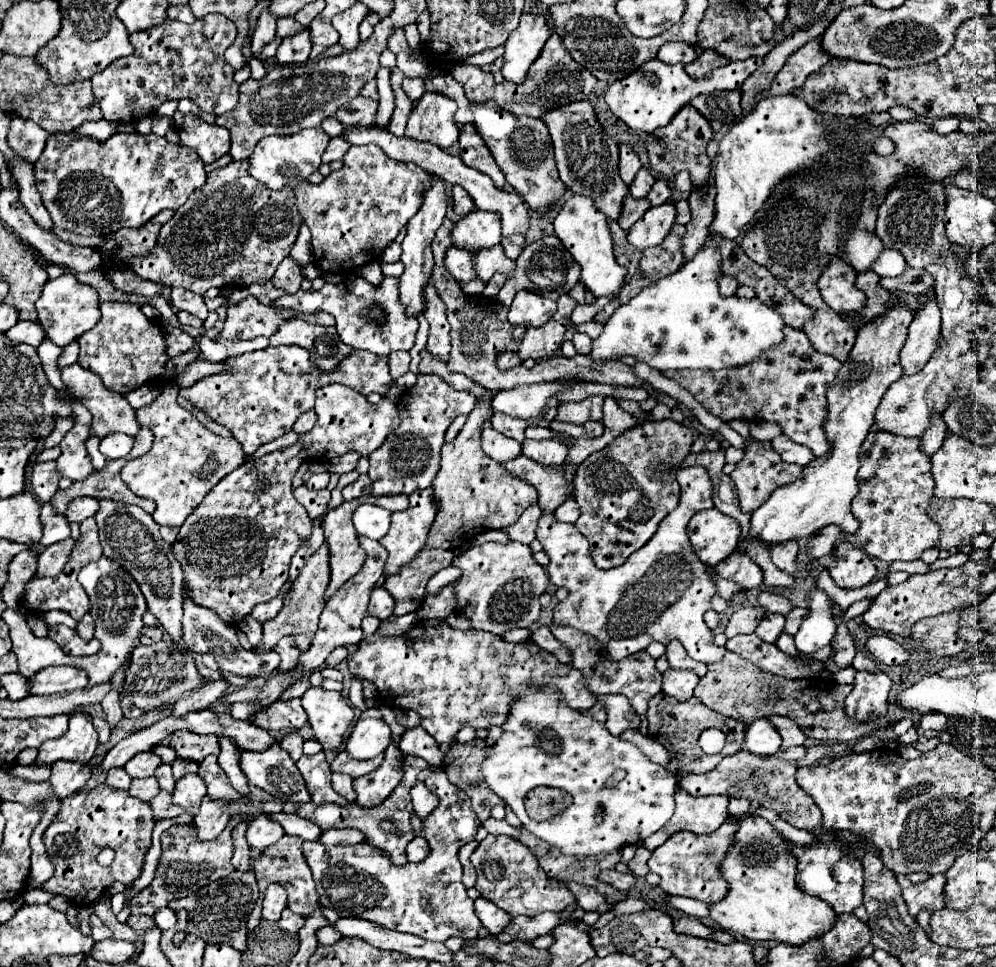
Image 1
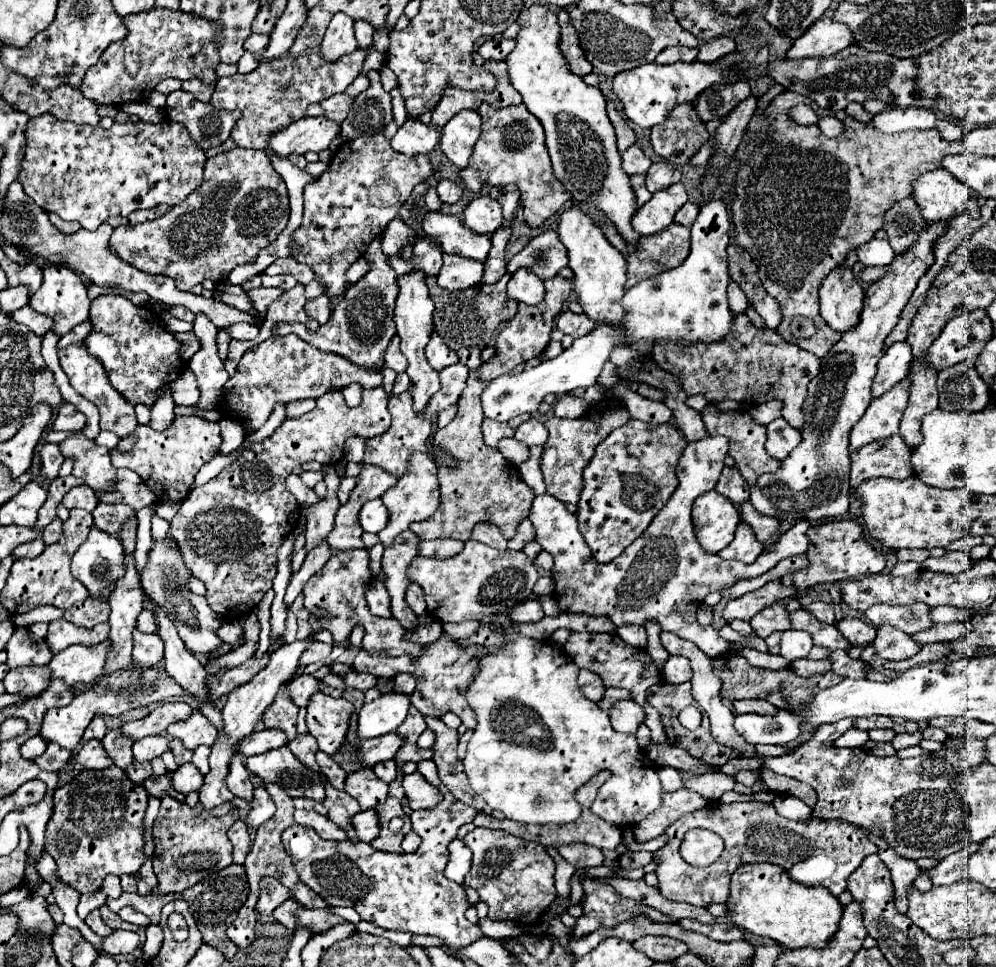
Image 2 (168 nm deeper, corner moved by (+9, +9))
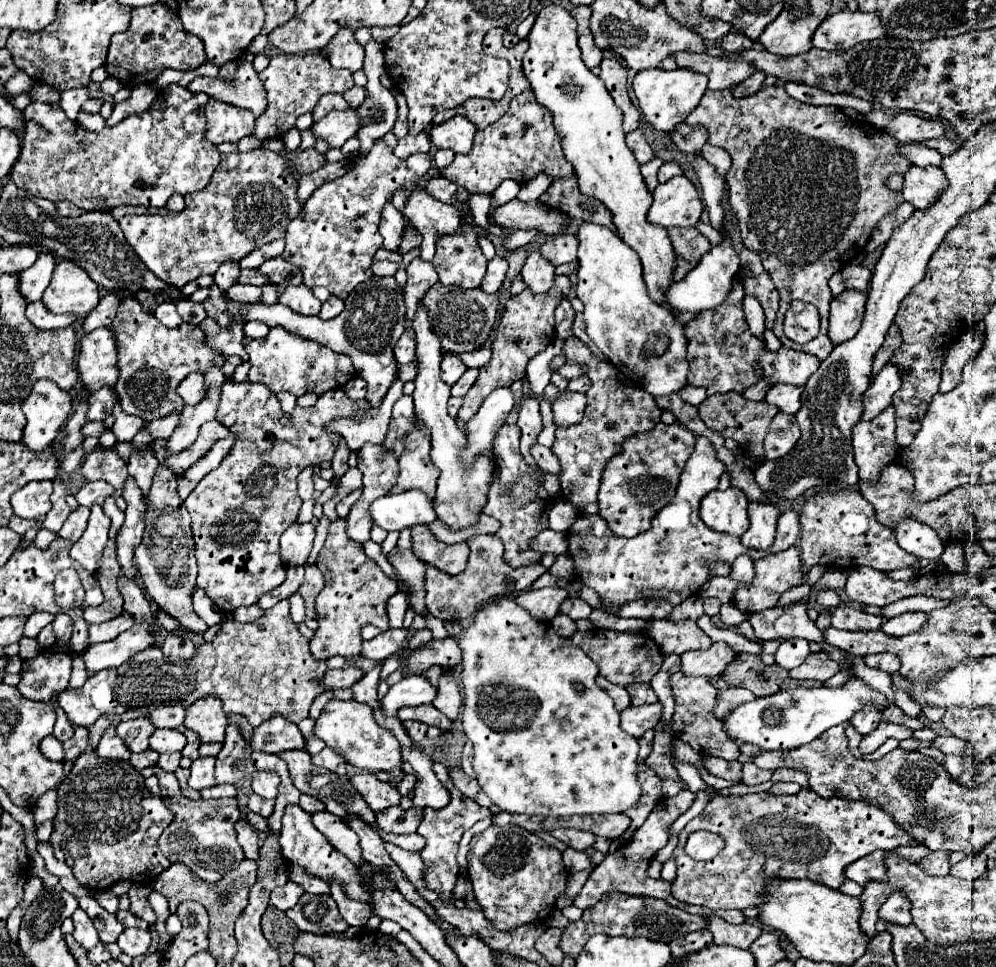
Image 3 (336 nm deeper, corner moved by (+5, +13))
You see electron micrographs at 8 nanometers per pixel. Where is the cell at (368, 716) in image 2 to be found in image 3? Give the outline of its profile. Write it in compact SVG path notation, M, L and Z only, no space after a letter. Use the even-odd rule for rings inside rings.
M412 673L390 687L382 701L382 711L386 715L396 715L402 705L430 705L436 697L438 687L434 687L422 673Z

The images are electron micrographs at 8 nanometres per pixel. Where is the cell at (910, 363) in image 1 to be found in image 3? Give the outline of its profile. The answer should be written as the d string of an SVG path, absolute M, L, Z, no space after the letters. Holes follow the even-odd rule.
M890 363L880 371L880 375L876 375L876 379L872 381L872 387L862 395L862 403L864 403L864 413L862 413L862 421L874 419L878 417L878 413L882 413L884 409L888 409L888 405L892 403L892 395L900 389L900 371L896 371Z

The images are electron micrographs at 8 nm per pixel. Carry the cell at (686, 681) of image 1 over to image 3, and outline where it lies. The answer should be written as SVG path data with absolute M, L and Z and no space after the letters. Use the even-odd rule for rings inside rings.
M724 643L724 653L718 647L706 649L706 651L688 651L682 655L682 673L696 677L696 675L706 675L706 677L718 677L726 669L728 663L736 653L730 649L728 643Z

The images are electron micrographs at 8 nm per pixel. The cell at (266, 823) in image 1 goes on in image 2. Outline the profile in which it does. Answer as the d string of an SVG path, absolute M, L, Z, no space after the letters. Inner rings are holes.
M264 787L254 789L254 799L252 799L252 809L246 817L246 825L256 829L260 827L264 821L268 821L274 815L274 803L268 795L268 791Z

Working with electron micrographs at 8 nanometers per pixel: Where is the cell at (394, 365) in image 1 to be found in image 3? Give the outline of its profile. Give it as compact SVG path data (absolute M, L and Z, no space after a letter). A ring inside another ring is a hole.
M406 327L406 331L402 333L400 341L394 347L394 355L400 365L410 363L416 357L416 333L412 327Z

